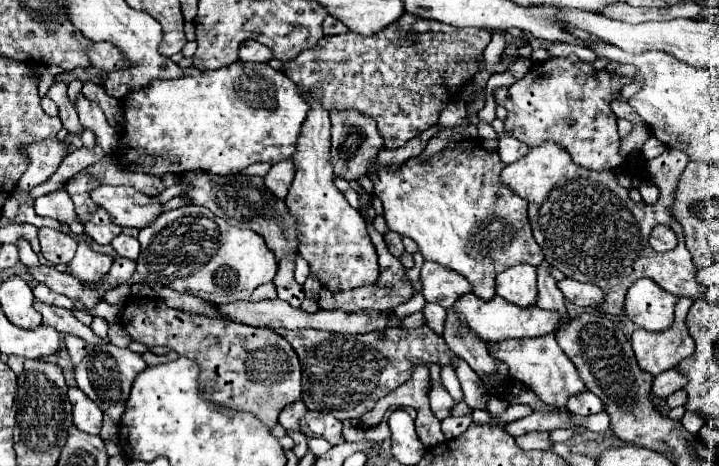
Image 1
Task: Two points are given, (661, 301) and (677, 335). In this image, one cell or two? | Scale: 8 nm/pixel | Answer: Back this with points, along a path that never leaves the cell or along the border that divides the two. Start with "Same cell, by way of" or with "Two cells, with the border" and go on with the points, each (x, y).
Two cells, with the border (639, 328), (657, 333), (667, 332), (671, 328), (671, 325), (673, 325), (673, 323), (675, 322), (674, 310), (678, 298)

